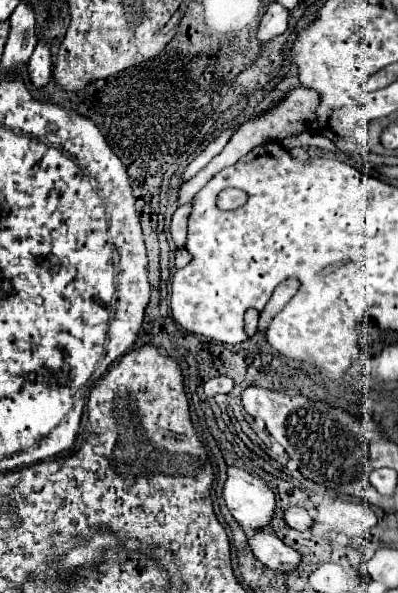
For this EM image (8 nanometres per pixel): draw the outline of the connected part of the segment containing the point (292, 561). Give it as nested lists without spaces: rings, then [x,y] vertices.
[[[258,531],[254,535],[248,535],[248,543],[254,551],[254,555],[270,569],[278,573],[290,573],[298,569],[302,557],[292,547],[284,545],[278,537],[274,537],[270,531]]]

